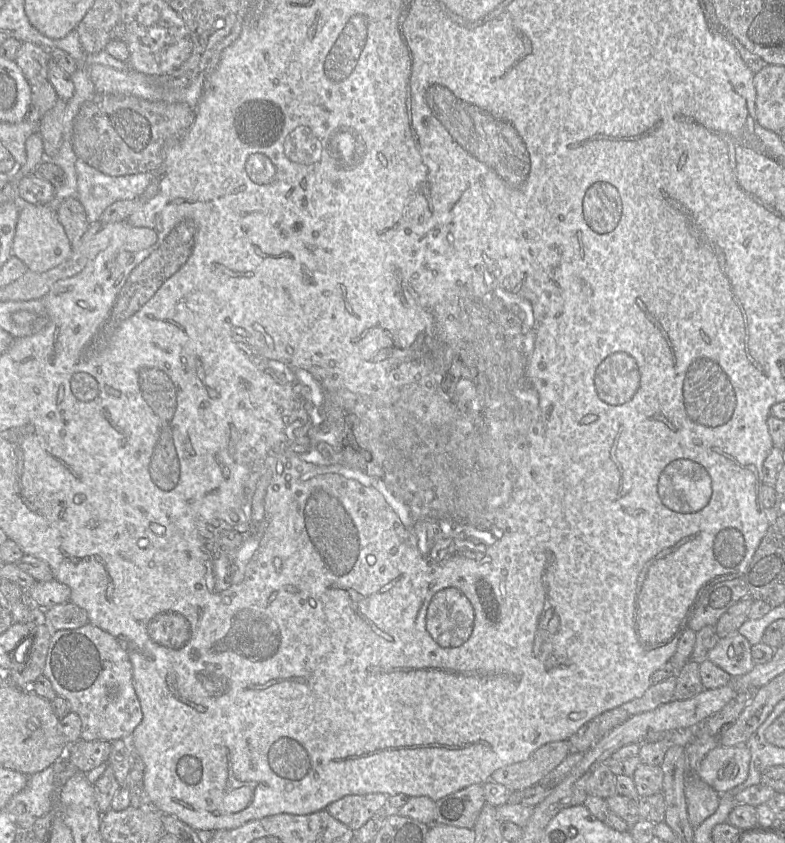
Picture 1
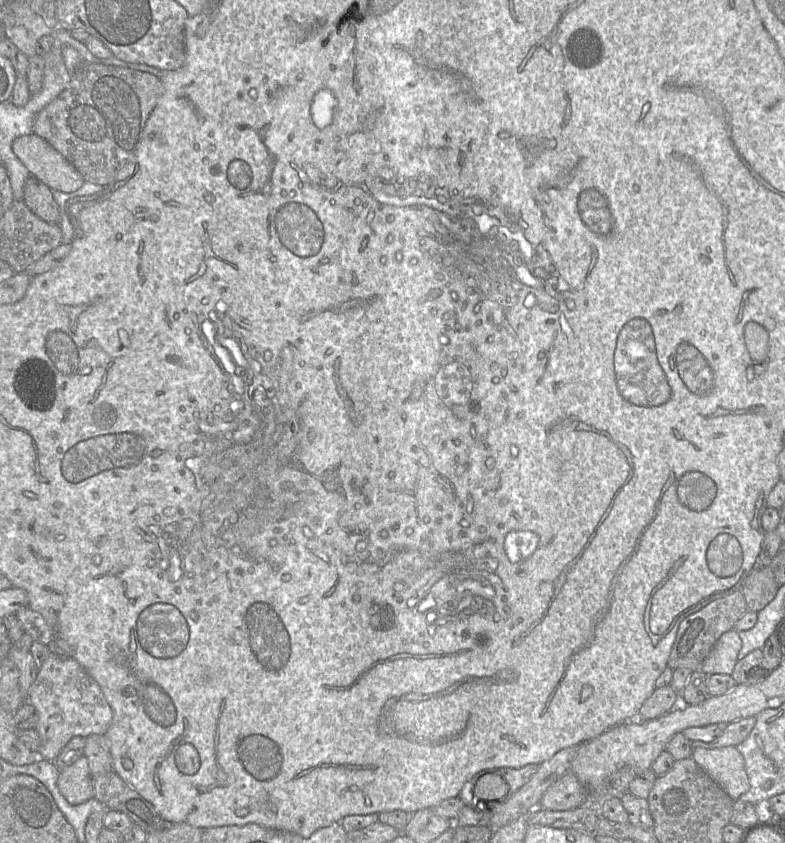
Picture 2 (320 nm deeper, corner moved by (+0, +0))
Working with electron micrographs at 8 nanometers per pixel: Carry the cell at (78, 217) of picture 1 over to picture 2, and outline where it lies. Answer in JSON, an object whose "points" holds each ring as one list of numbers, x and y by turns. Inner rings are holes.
{"points":[[30,176,25,182,23,201,29,210,43,221,59,225,59,207,51,189,34,176]]}

